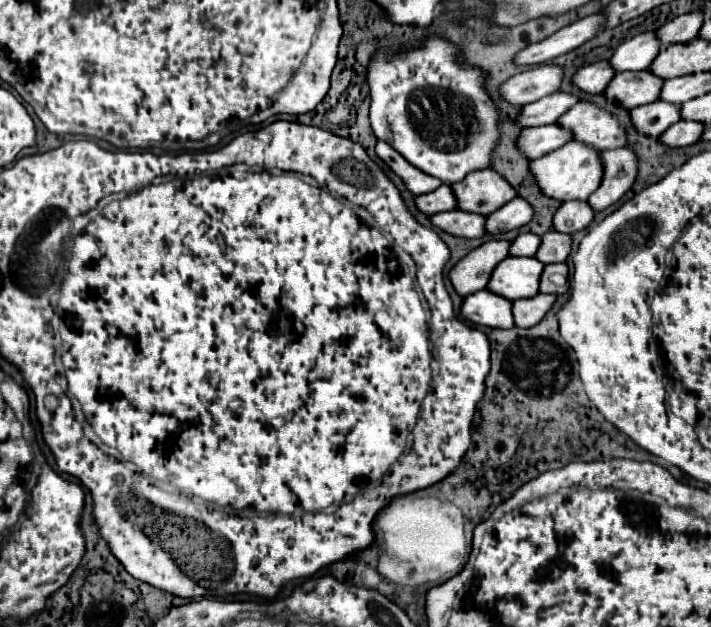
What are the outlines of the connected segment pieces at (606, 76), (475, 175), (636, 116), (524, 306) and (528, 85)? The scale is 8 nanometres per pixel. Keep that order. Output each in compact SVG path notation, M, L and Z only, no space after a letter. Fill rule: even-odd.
M606 60L590 64L582 70L576 70L576 74L572 76L572 84L586 94L602 94L604 88L608 86L608 82L614 78L614 70L612 66L608 66Z
M474 170L462 178L462 182L450 184L454 188L454 198L458 198L458 210L474 214L492 214L516 194L506 180L494 170Z
M656 100L652 104L644 104L644 106L630 110L630 120L632 120L632 126L640 134L658 138L668 126L680 120L680 112L676 104Z
M536 294L534 298L526 300L514 300L512 302L512 314L514 314L514 324L522 328L536 326L542 316L552 308L556 296L554 294Z
M540 64L508 78L500 88L500 96L512 106L526 106L560 88L564 70L552 64Z

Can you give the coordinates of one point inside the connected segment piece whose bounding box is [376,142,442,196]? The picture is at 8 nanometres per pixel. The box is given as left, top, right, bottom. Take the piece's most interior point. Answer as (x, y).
(417, 182)

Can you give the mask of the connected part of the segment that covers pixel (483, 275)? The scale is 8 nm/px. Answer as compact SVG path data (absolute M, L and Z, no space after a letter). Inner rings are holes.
M490 240L470 250L464 258L460 258L454 264L454 268L448 272L454 290L460 296L468 296L478 290L484 290L496 264L508 256L508 246L510 242L506 240Z

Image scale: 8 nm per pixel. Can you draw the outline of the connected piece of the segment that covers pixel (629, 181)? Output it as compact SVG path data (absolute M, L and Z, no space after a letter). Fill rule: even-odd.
M618 148L618 150L604 150L602 158L602 182L594 194L586 200L592 210L600 212L610 204L618 202L634 184L638 174L638 158L632 150Z

